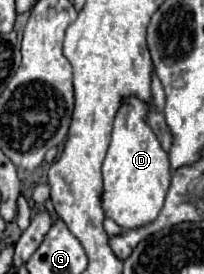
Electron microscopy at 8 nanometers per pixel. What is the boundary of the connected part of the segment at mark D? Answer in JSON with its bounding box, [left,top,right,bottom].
[102,97,170,231]

